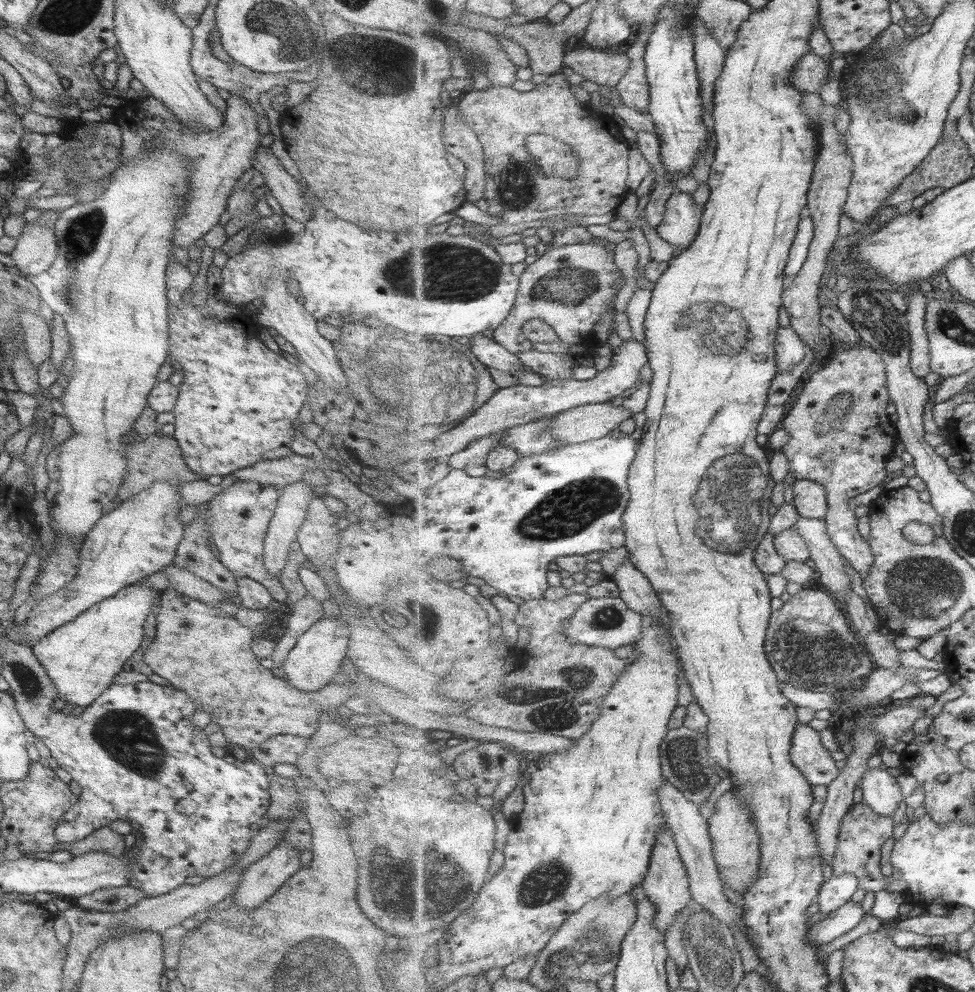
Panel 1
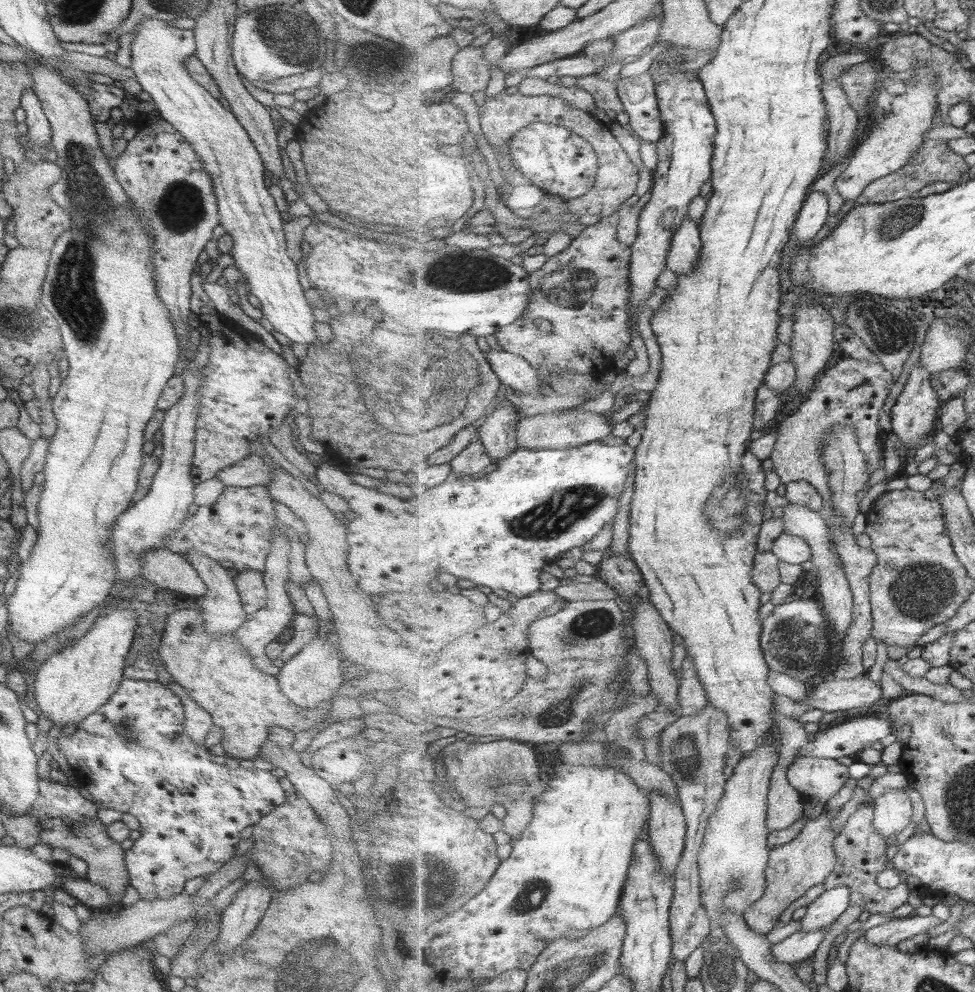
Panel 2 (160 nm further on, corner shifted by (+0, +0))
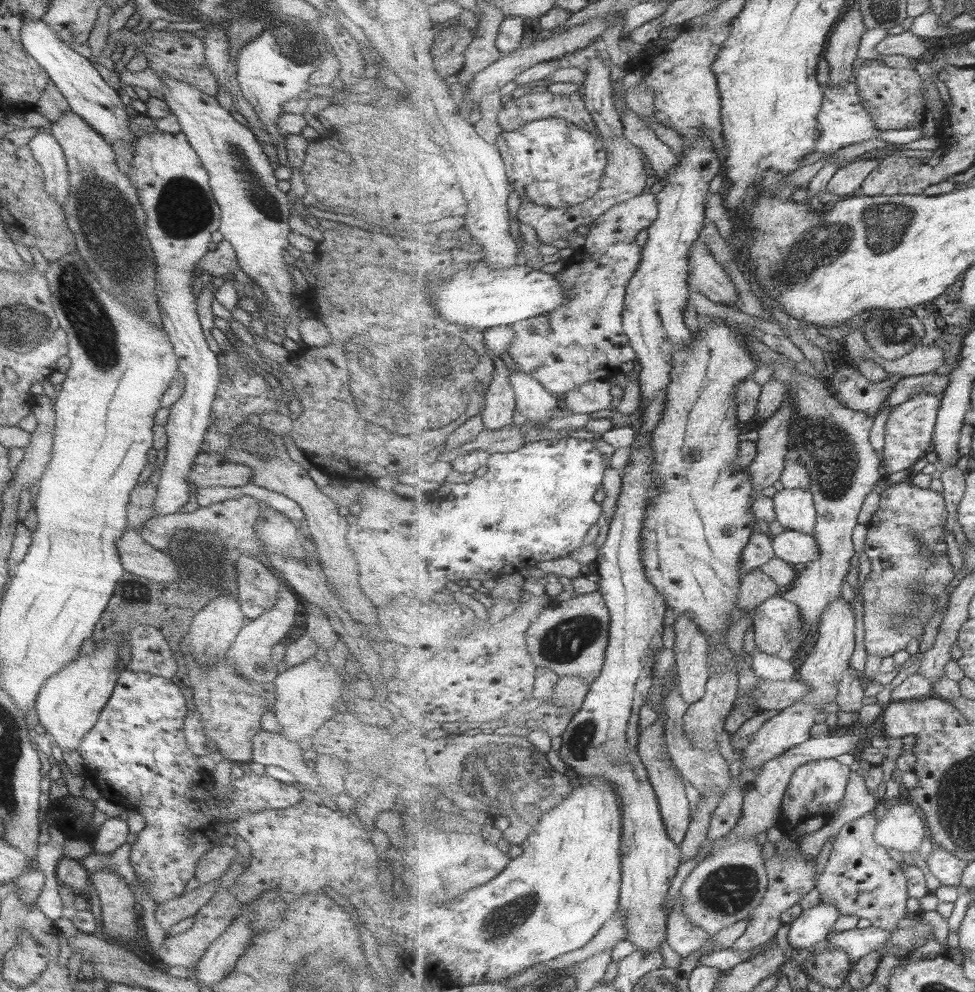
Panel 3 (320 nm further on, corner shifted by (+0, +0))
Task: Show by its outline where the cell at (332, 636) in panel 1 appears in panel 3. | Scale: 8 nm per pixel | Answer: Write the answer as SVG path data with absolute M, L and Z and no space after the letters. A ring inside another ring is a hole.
M314 658L277 673L271 683L274 688L272 713L279 724L279 735L283 736L287 741L295 743L308 740L319 729L319 726L330 720L334 715L334 704L343 691L342 677L337 675L335 667L332 667L327 662L318 662Z

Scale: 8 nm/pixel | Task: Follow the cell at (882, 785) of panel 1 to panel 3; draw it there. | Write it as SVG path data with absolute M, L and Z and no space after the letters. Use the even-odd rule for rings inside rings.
M893 801L886 817L878 821L874 837L885 848L911 855L916 848L921 849L925 832L927 820L916 804Z

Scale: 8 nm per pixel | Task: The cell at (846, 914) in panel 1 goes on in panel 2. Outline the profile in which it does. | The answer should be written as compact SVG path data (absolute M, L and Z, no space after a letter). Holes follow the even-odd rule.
M831 927L820 928L813 932L799 930L782 941L773 944L773 956L779 962L789 963L790 965L795 962L801 963L806 958L813 957L813 952L819 950L824 936L827 934L827 931L830 931Z

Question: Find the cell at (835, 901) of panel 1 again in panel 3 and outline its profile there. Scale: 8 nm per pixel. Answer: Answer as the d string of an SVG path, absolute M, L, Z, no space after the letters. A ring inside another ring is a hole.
M819 904L805 909L801 915L790 923L788 942L795 951L807 950L828 941L837 919L842 914L832 904Z

